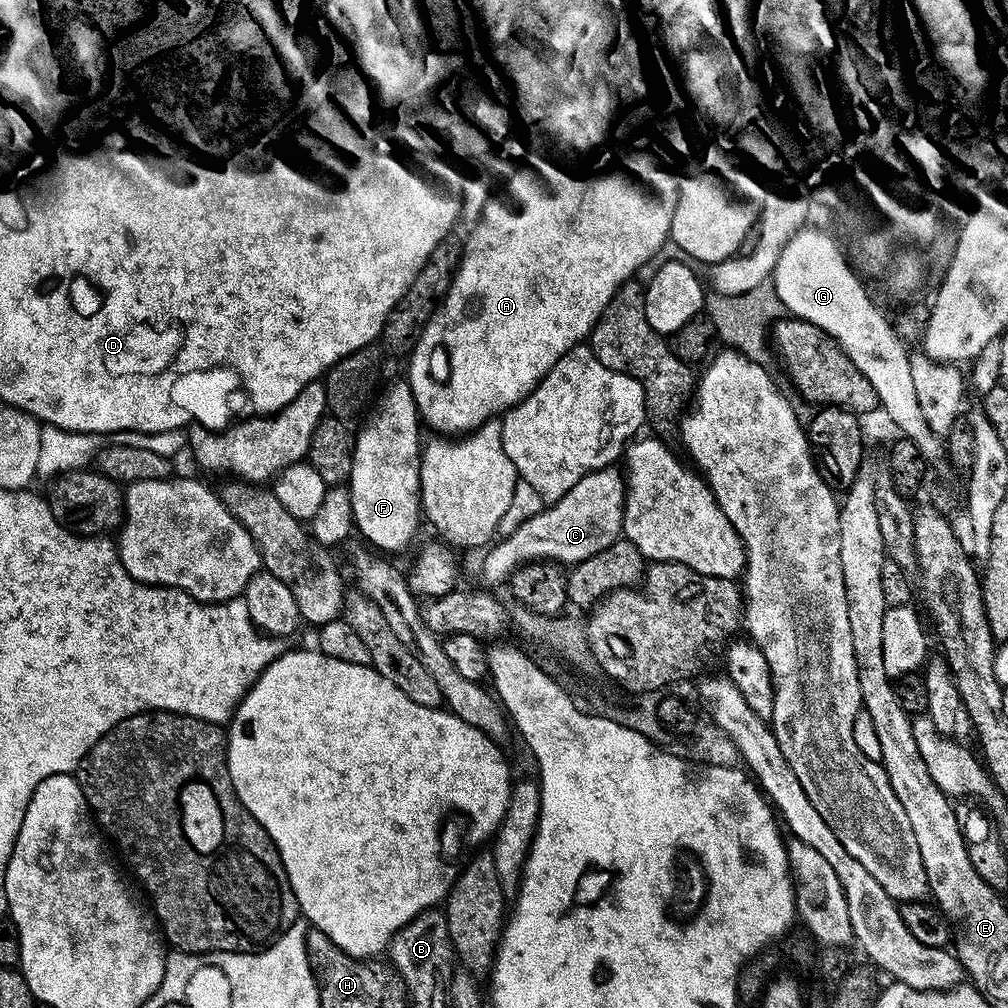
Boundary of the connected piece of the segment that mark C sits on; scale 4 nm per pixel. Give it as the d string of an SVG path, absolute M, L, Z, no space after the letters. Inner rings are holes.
M613 466L588 472L560 500L526 520L514 534L497 541L482 564L485 580L503 585L526 563L551 561L571 566L607 552L610 545L621 539L624 528L627 483L617 470Z

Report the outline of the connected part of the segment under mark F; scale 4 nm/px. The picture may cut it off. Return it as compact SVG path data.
M407 379L392 380L385 388L383 385L370 415L364 422L364 429L355 433L354 466L350 481L354 528L373 544L373 549L384 554L400 552L415 538L416 531L420 528L420 520L422 524L422 421Z

